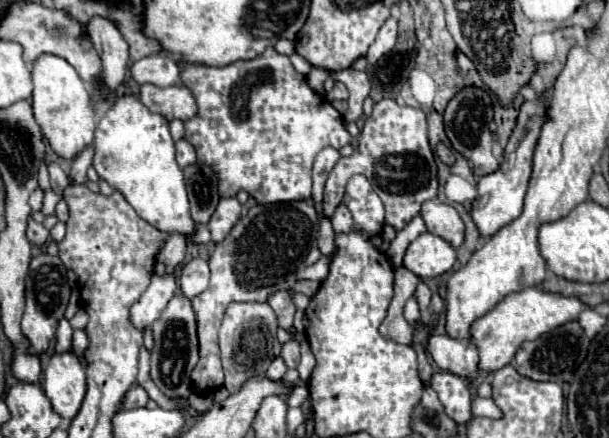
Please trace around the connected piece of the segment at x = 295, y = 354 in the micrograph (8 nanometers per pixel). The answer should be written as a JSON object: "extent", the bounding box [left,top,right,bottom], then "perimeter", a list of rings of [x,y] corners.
{"extent":[281,341,299,369],"perimeter":[[[287,341],[283,345],[283,351],[281,351],[281,359],[285,361],[287,369],[295,369],[297,363],[299,363],[299,343],[297,341]]]}

